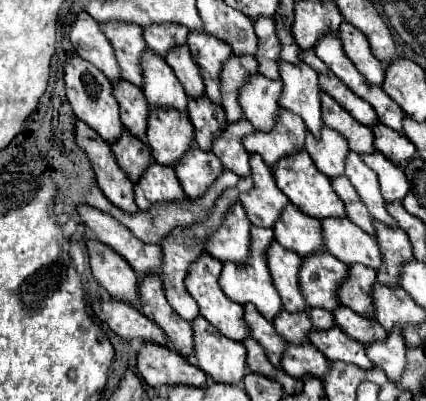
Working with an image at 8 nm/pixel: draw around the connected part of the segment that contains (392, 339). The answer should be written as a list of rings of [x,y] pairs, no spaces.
[[[395,326],[383,342],[371,342],[365,348],[367,358],[385,370],[389,380],[399,380],[405,370],[405,342],[401,328]]]

